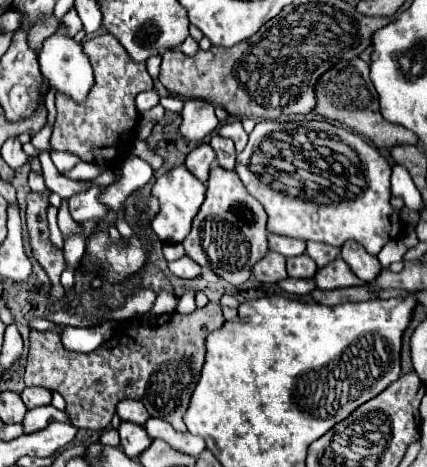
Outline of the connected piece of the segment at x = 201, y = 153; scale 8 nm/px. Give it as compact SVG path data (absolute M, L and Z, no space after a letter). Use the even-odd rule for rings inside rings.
M200 145L192 153L186 155L186 163L184 165L196 179L206 183L210 167L214 165L214 161L216 161L216 153L212 151L212 147L210 145Z

